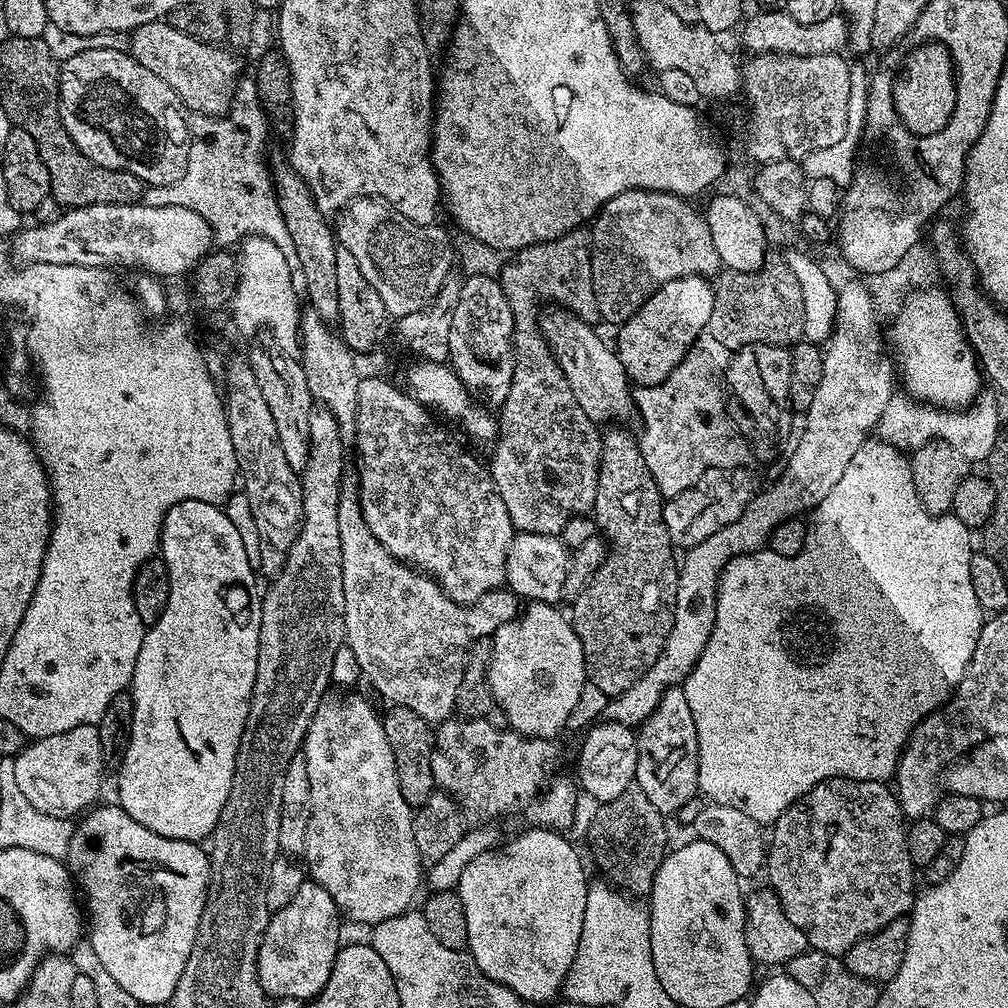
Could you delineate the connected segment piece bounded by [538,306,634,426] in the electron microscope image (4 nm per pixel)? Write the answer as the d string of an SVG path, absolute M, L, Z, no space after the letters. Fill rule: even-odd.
M559 306L549 309L544 317L539 317L540 334L548 344L552 357L560 363L562 374L578 406L582 406L584 413L597 426L604 426L609 422L624 422L622 420L630 414L632 416L634 412L634 388L619 356L609 345L608 348L604 345L603 338L595 332L597 329L593 325L579 320L572 312L566 312Z

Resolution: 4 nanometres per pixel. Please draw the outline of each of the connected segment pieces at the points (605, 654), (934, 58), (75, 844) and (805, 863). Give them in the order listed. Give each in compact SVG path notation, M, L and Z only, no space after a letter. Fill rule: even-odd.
M612 426L607 429L609 432L605 431L601 435L598 490L596 500L592 503L592 512L606 541L607 552L592 581L571 601L570 611L572 629L582 642L584 668L588 672L587 683L598 686L598 690L602 690L602 694L609 698L620 696L630 686L634 686L634 682L638 682L638 678L642 678L646 670L654 666L658 654L664 652L666 638L676 620L674 605L678 579L678 560L672 557L674 545L666 534L661 492L650 467L646 466L637 437L622 428Z
M943 43L920 44L904 60L904 69L892 81L892 104L901 124L914 136L943 132L952 123L956 101L956 74L951 51Z
M93 807L79 821L81 824L77 823L73 827L70 850L66 857L66 863L74 877L75 883L86 901L87 919L88 916L92 919L92 933L90 933L92 945L95 952L98 953L99 960L102 961L102 966L106 966L106 971L122 985L122 990L126 990L126 994L132 995L141 1006L148 1006L148 1004L167 1005L178 986L178 978L182 978L182 970L186 970L186 958L190 958L190 950L194 950L194 938L198 934L198 922L202 918L202 910L206 906L206 898L208 897L208 880L212 876L212 862L209 853L205 849L203 852L200 849L203 847L191 840L162 838L162 834L154 834L154 830L146 830L146 826L134 822L134 818L130 818L130 814L126 814L126 810L122 807L100 807Z
M845 776L823 780L776 819L766 844L767 883L775 892L786 918L806 934L809 949L843 958L850 946L862 938L899 916L911 913L918 895L917 873L904 841L905 835L906 817L896 801L895 791L878 780L851 780Z

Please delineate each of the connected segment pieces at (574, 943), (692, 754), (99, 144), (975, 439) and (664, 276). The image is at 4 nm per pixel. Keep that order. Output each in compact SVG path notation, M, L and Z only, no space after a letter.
M532 826L527 830L529 832L524 832L521 836L514 837L505 848L500 846L493 851L478 854L478 858L474 858L474 862L470 862L466 866L466 870L462 870L458 891L462 898L462 910L466 910L466 934L468 935L466 951L468 955L476 961L478 970L482 970L482 974L487 980L505 984L515 996L532 1005L544 1004L547 1000L554 999L556 995L558 997L561 995L564 979L574 962L574 954L578 950L578 942L582 938L582 922L586 918L586 898L588 897L590 877L584 873L584 864L580 861L580 856L576 853L575 846L564 837L567 835L551 828Z
M670 687L660 695L658 706L639 725L636 745L638 766L634 783L642 788L658 811L676 814L680 807L697 795L700 787L698 734L694 730L694 714L690 714L690 702L686 702L683 687Z
M84 48L81 52L74 53L68 61L63 61L60 64L60 117L62 126L66 126L66 134L70 134L74 146L78 146L78 150L82 150L82 154L86 154L86 158L90 158L90 162L115 172L134 174L145 186L172 184L178 178L182 178L188 165L190 120L187 120L189 117L186 115L184 104L178 98L178 94L174 94L174 90L170 90L170 86L166 86L166 82L162 82L162 78L158 78L158 74L150 74L150 70L146 70L146 66L142 66L127 51L119 52L116 48Z
M981 391L975 403L963 410L933 408L930 404L913 400L907 394L894 394L882 414L880 423L874 429L875 435L901 450L915 450L929 444L931 440L941 440L954 446L954 450L958 450L962 458L970 462L987 461L990 450L994 450L994 442L1002 431L1000 408L996 405L997 397L989 392Z
M632 188L628 192L610 198L596 213L590 224L592 233L592 289L598 302L599 319L608 324L625 324L633 314L666 282L674 278L703 276L712 278L721 271L718 250L714 250L714 238L710 238L708 217L695 208L683 196L672 192L651 192L645 188Z

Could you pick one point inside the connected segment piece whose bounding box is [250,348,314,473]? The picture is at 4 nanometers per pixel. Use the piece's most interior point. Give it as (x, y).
(282, 379)

